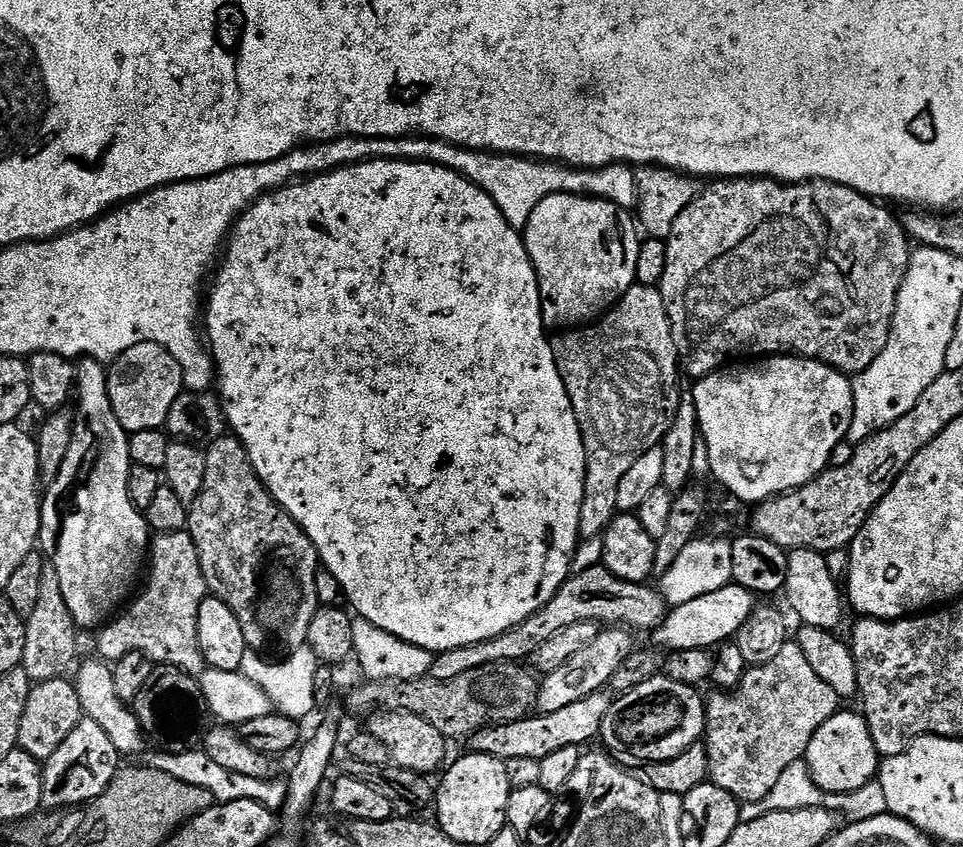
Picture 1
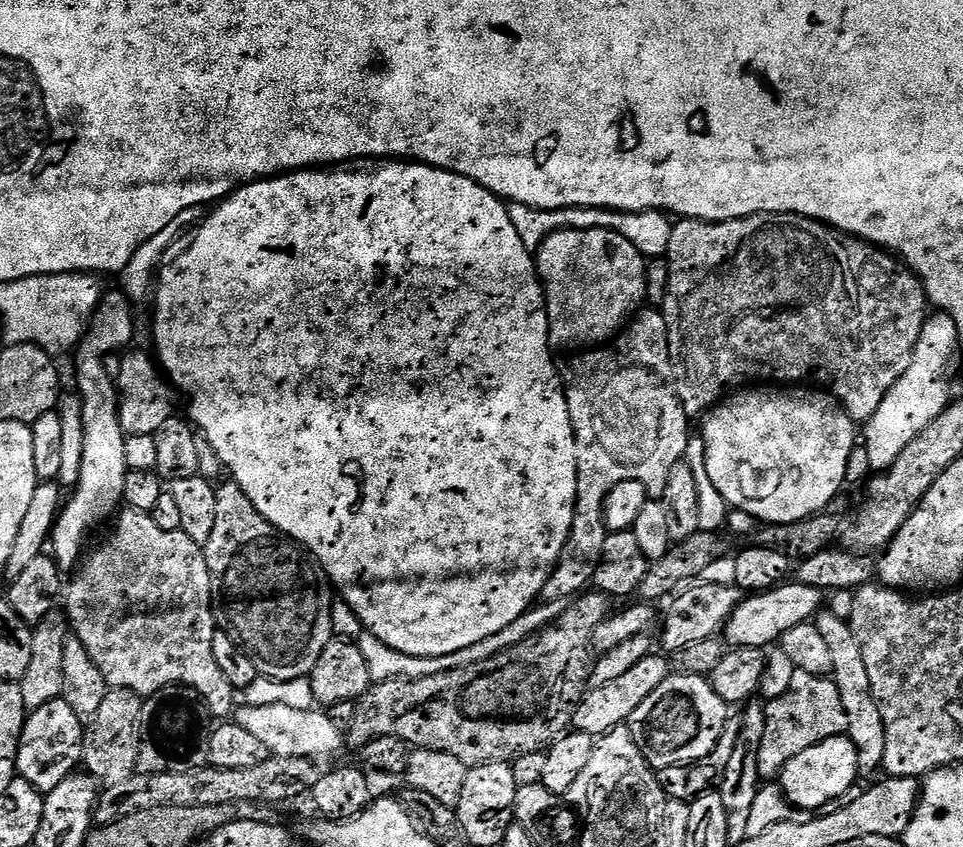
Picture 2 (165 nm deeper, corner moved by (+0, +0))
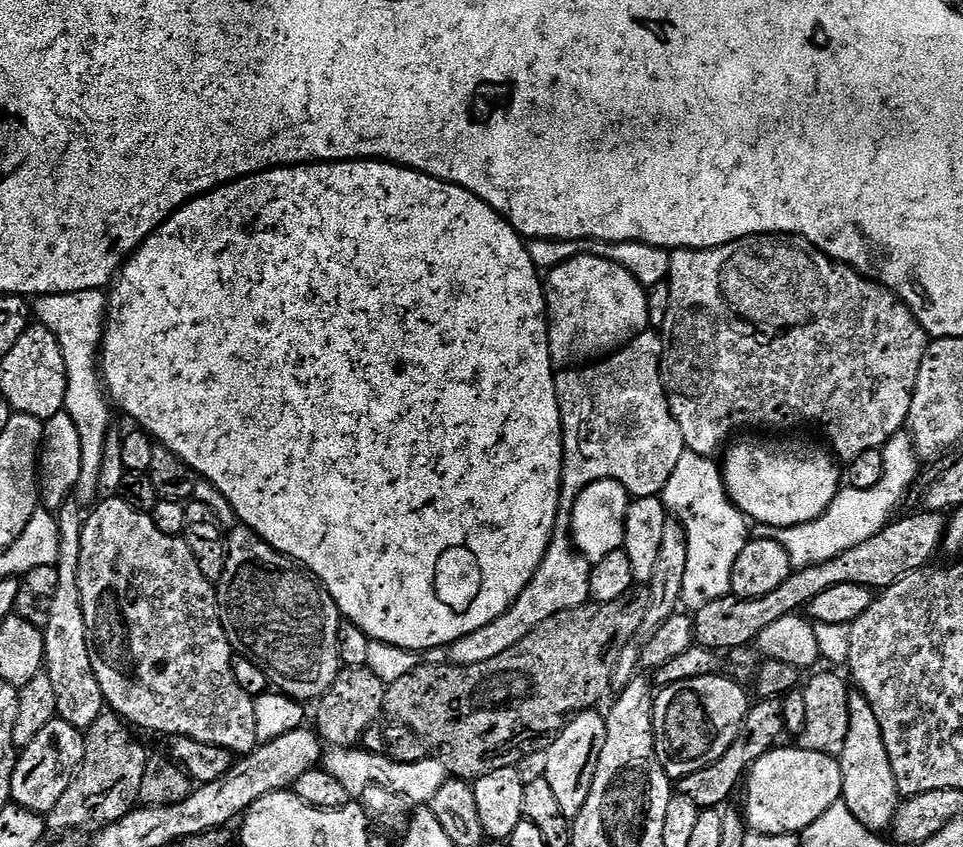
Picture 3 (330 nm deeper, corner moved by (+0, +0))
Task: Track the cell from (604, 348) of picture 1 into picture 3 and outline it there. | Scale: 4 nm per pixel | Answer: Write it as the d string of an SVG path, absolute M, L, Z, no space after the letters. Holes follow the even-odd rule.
M648 330L607 358L580 369L561 371L556 376L556 397L560 401L560 423L564 434L564 477L560 492L575 492L579 496L588 484L617 480L632 498L659 497L663 493L678 460L686 453L682 430L668 407L666 388L662 383L665 352L665 341Z

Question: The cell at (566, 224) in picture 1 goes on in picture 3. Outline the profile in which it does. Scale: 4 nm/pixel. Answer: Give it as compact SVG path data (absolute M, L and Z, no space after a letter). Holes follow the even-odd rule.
M607 255L572 256L546 276L543 286L548 349L557 369L599 361L643 336L649 327L645 285Z

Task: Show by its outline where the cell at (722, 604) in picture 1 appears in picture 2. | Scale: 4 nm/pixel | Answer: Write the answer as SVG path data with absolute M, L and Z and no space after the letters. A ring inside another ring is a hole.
M799 582L788 583L781 583L767 591L745 595L723 626L723 639L732 648L754 647L764 650L775 645L794 626L811 621L822 608L821 589L811 588Z

